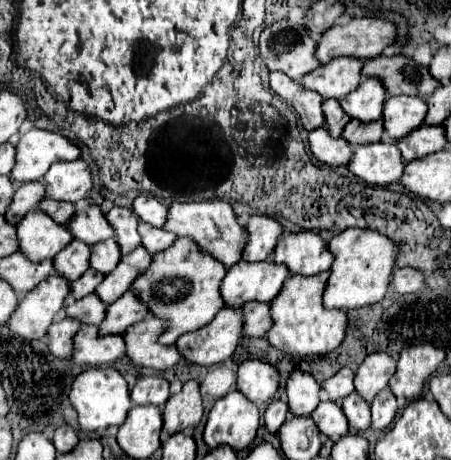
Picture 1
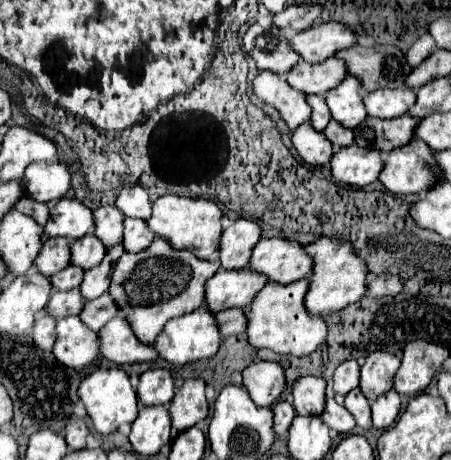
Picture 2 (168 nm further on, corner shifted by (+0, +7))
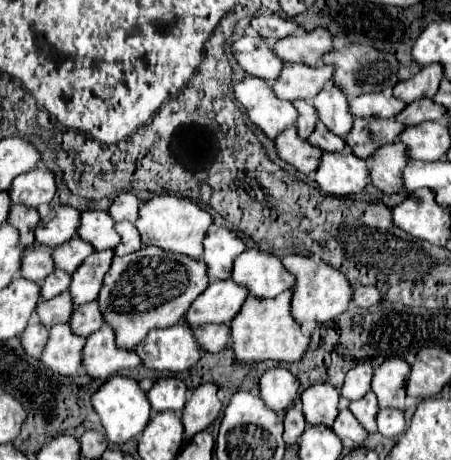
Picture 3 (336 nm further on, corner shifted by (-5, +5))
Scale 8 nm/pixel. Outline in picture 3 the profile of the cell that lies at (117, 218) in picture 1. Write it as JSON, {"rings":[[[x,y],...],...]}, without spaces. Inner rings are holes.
{"rings":[[[86,210],[80,214],[78,236],[84,242],[90,242],[94,246],[94,250],[108,250],[120,242],[110,214],[98,212],[98,210]]]}

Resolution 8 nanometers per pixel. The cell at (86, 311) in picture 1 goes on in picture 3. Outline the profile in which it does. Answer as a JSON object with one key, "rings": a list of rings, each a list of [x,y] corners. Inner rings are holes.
{"rings":[[[62,292],[62,294],[58,294],[56,298],[38,302],[38,306],[36,306],[36,318],[38,318],[46,328],[50,328],[50,326],[54,326],[54,324],[68,322],[72,310],[74,310],[74,304],[72,304],[72,300],[70,300],[70,294],[68,294],[68,292]]]}

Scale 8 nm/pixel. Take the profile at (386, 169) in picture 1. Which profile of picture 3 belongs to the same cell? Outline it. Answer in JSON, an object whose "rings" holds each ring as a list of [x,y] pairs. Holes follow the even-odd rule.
{"rings":[[[324,152],[314,180],[324,194],[356,194],[368,184],[368,164],[352,152]]]}

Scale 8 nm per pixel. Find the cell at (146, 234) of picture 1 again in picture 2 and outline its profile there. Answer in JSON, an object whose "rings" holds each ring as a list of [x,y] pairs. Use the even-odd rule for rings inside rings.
{"rings":[[[125,218],[125,232],[123,232],[123,246],[127,252],[141,252],[153,242],[153,232],[149,232],[149,226],[145,220],[133,220]]]}

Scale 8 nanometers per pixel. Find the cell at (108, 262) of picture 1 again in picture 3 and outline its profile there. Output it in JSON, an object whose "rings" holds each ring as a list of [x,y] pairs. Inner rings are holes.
{"rings":[[[74,236],[70,238],[70,242],[64,242],[62,246],[54,248],[54,268],[66,270],[68,274],[72,274],[92,252],[94,248],[88,242]]]}

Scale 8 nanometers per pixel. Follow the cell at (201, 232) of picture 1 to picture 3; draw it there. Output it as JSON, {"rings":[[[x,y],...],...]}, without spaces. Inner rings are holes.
{"rings":[[[158,194],[148,202],[144,202],[140,206],[138,222],[134,222],[136,230],[140,232],[142,244],[158,246],[174,254],[186,254],[196,260],[202,258],[202,240],[210,224],[212,224],[212,216],[204,208],[198,208],[198,204],[176,198],[172,194]]]}

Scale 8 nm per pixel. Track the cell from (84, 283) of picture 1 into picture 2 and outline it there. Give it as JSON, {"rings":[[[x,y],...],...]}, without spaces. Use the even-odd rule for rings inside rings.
{"rings":[[[67,266],[65,270],[57,272],[51,276],[51,284],[55,290],[71,290],[71,288],[79,288],[81,280],[83,280],[85,270],[77,268],[77,266]]]}

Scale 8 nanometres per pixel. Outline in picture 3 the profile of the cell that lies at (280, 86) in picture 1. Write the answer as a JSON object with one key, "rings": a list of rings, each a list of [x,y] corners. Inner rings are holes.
{"rings":[[[246,76],[234,84],[234,98],[248,114],[248,120],[272,140],[298,118],[292,102],[278,100],[272,88],[256,76]]]}

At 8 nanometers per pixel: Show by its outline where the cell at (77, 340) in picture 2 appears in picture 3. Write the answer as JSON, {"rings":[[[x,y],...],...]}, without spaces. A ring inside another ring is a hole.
{"rings":[[[58,324],[50,328],[48,342],[42,350],[40,360],[46,368],[62,376],[74,376],[82,366],[82,346],[84,338],[72,334],[68,324]]]}

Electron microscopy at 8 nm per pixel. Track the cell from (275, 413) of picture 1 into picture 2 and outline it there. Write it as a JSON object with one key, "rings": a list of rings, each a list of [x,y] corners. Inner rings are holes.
{"rings":[[[279,400],[277,404],[273,404],[271,410],[273,410],[273,430],[275,434],[283,436],[295,418],[295,408],[287,400]]]}

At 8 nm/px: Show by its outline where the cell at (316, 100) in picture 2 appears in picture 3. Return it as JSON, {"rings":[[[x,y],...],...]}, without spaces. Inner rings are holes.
{"rings":[[[296,100],[296,102],[292,102],[294,104],[294,108],[298,110],[298,120],[296,120],[296,130],[298,130],[298,138],[308,138],[310,134],[312,134],[312,130],[314,130],[314,124],[318,122],[318,114],[316,114],[316,110],[314,110],[314,106],[310,106],[308,102],[304,102],[304,100]]]}

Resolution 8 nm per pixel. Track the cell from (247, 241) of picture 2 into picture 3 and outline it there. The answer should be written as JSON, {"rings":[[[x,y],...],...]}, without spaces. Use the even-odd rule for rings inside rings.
{"rings":[[[218,228],[216,232],[204,238],[204,256],[202,260],[208,266],[210,280],[228,280],[232,274],[232,262],[238,254],[244,252],[244,242],[234,236],[234,232],[226,228]]]}

